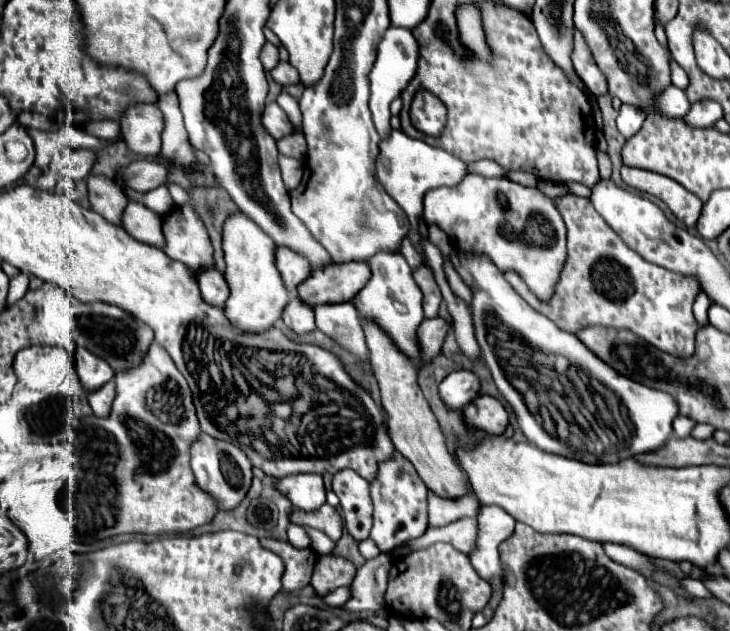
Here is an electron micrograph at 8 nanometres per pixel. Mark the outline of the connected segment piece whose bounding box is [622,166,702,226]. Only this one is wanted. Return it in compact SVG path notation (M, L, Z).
M622 166L622 180L628 186L640 192L648 192L660 198L662 202L666 202L668 208L674 212L674 216L682 220L686 226L696 226L700 218L702 202L672 178L666 178L662 174L654 174L648 170L640 170L640 168Z

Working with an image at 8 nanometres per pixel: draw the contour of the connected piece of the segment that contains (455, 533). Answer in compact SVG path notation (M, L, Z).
M460 518L458 522L452 522L450 526L444 528L428 528L420 538L408 542L412 546L412 550L430 546L432 542L445 542L456 546L456 550L460 550L462 554L470 556L472 552L472 544L476 538L476 520L474 518Z

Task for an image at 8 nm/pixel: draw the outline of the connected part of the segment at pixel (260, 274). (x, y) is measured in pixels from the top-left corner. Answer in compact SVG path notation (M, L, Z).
M240 210L228 214L222 230L222 248L226 260L224 276L230 286L230 298L224 306L228 320L240 330L264 332L282 316L282 310L290 300L282 276L276 268L276 244L260 230L260 226L256 226L256 222L252 222L252 218Z

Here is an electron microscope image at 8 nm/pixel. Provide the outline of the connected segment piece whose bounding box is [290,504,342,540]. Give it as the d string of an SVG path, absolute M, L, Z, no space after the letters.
M324 504L318 510L312 510L312 512L292 508L290 522L304 526L304 528L308 528L308 526L316 528L316 530L324 532L326 536L330 536L332 540L338 540L342 536L342 518L336 512L336 508L332 508L330 504Z

